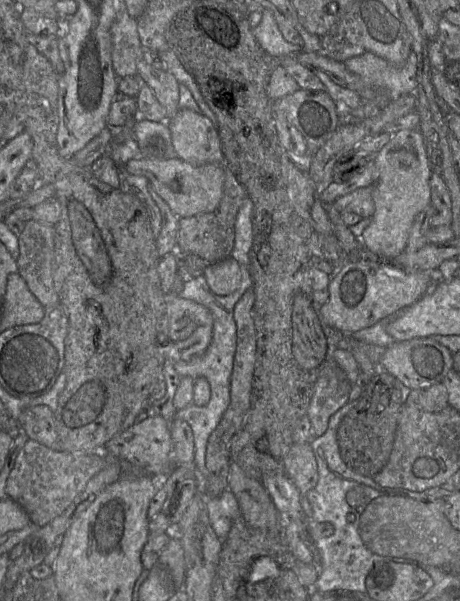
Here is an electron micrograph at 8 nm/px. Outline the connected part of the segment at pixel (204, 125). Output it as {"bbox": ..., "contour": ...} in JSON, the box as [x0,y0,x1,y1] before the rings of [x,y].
{"bbox":[166,108,224,166],"contour":[[[179,108],[166,122],[177,157],[196,166],[224,164],[217,127],[202,112]]]}

